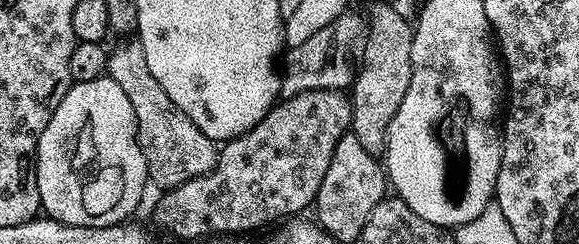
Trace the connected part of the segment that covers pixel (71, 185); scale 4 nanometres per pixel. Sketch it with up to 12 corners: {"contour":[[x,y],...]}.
{"contour":[[76,82],[35,149],[42,213],[126,223],[149,186],[129,96]]}

